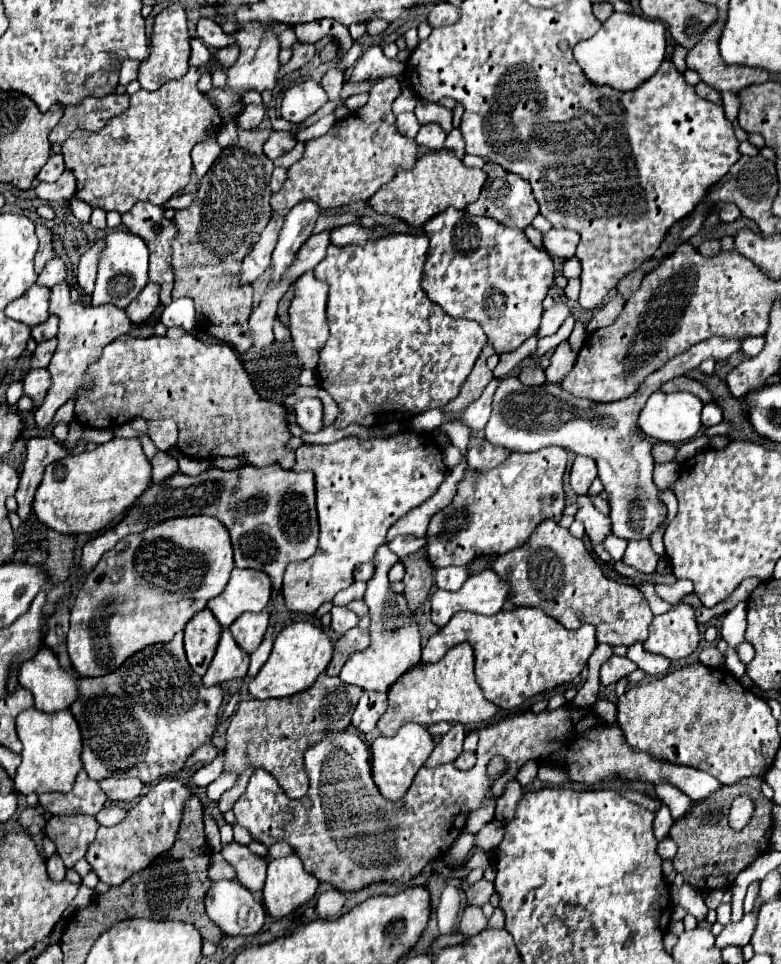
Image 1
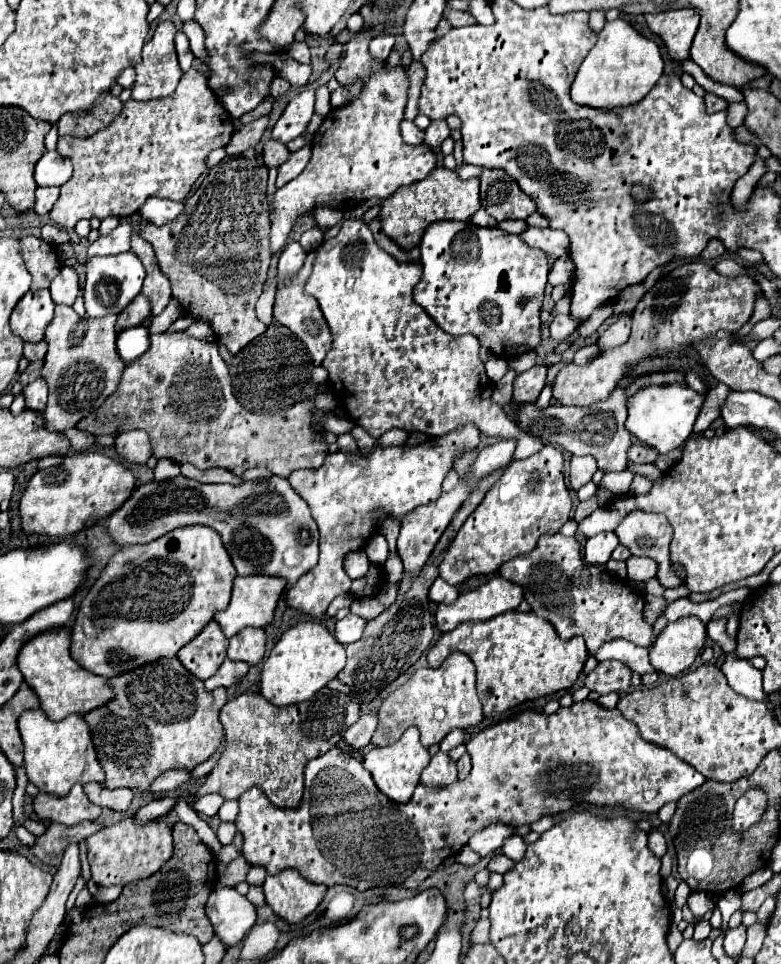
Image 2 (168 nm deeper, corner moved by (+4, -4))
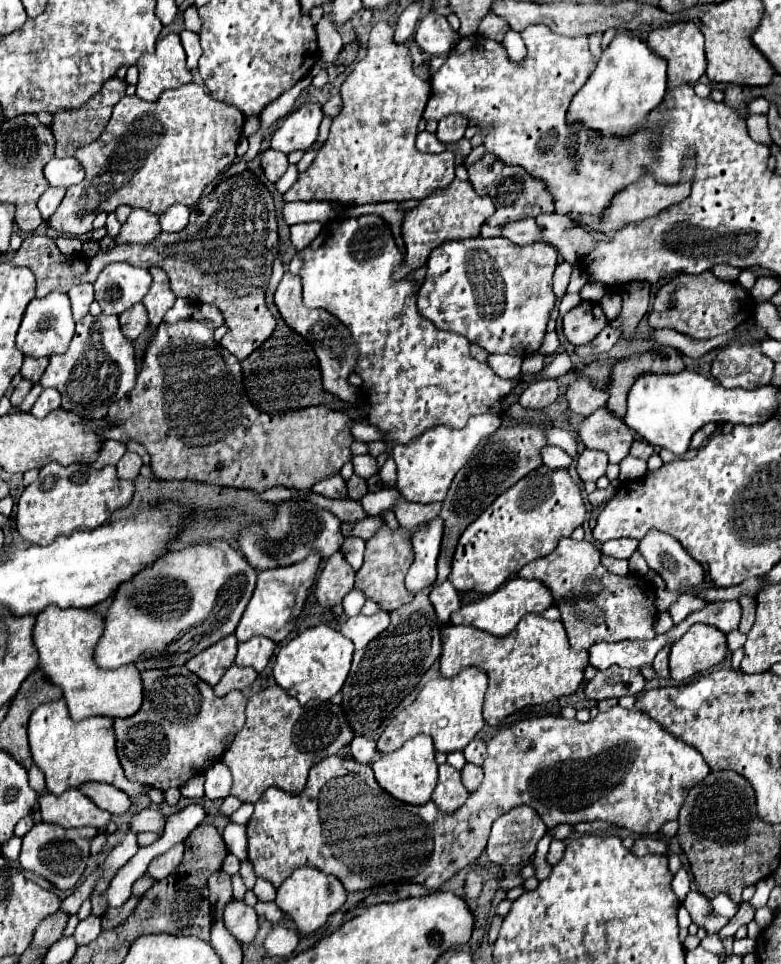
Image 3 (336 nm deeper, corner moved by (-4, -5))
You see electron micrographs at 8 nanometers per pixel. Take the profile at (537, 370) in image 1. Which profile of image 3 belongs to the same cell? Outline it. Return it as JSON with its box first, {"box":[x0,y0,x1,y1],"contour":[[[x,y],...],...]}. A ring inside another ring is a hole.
{"box":[519,379,557,409],"contour":[[[541,379],[533,381],[519,397],[519,403],[527,409],[543,409],[557,399],[557,381]]]}

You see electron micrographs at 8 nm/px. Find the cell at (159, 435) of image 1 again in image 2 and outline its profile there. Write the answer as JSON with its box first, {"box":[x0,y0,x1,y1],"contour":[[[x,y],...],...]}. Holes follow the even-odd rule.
{"box":[115,430,151,464],"contour":[[[143,430],[119,434],[115,440],[117,454],[129,464],[145,464],[151,458],[151,442]]]}

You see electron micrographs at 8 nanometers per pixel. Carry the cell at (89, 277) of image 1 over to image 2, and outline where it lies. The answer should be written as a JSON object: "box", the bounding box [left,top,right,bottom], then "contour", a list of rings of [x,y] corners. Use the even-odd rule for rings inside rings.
{"box":[87,218,133,256],"contour":[[[121,218],[119,226],[115,230],[111,230],[107,236],[99,236],[87,250],[87,256],[97,256],[97,254],[119,254],[119,252],[127,252],[131,250],[129,246],[129,238],[133,232],[133,224],[129,222],[129,218]]]}

